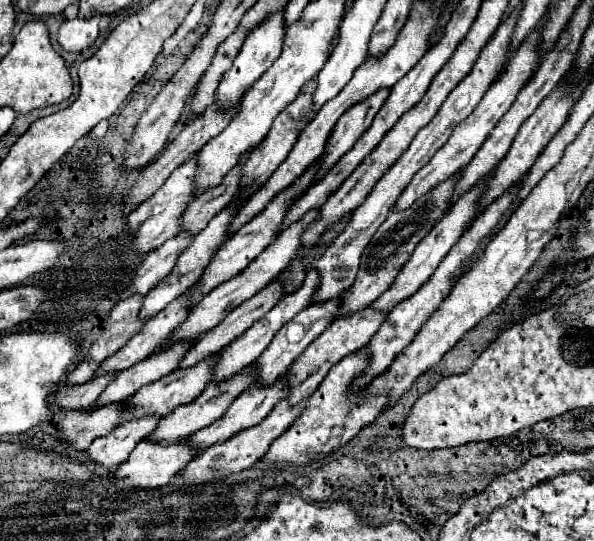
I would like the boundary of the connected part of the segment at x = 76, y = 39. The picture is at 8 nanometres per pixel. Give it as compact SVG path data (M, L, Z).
M91 16L91 18L71 18L63 20L57 40L67 52L81 52L89 48L97 36L99 36L99 18L101 16Z

